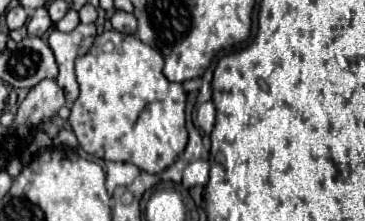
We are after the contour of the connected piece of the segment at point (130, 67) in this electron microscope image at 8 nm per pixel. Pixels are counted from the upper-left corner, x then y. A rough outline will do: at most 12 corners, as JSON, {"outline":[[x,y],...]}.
{"outline":[[119,31],[75,63],[89,155],[161,173],[187,145],[187,94]]}

